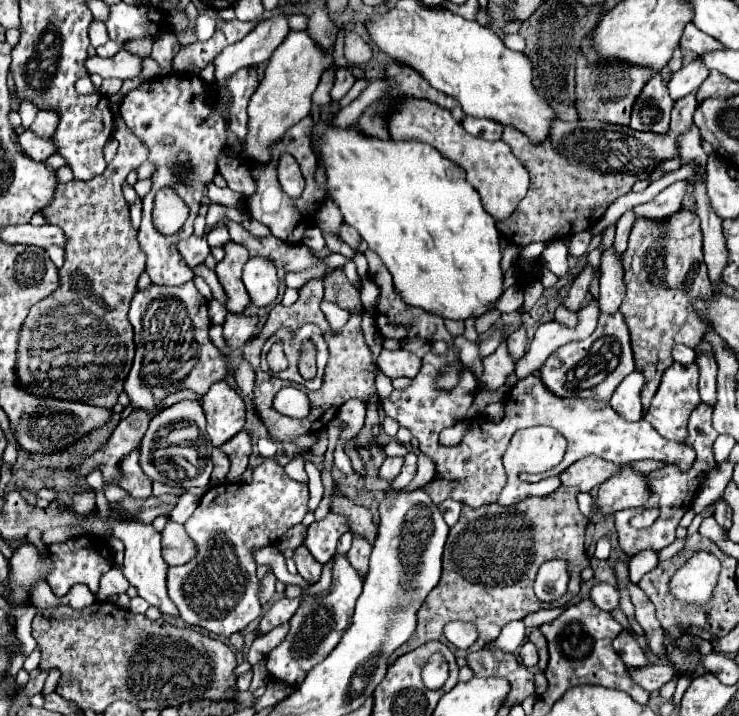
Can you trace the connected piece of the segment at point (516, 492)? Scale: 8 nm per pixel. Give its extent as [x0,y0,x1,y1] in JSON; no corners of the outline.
[498,476,560,506]

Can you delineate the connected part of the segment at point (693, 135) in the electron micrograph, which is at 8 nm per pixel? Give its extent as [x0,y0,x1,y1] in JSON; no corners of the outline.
[678,126,708,172]

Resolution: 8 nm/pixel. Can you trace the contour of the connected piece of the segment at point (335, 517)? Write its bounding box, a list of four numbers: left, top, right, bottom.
[306,512,350,564]

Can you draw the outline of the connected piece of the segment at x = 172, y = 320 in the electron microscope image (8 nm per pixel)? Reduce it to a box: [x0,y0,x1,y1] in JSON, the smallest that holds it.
[124,282,228,410]

